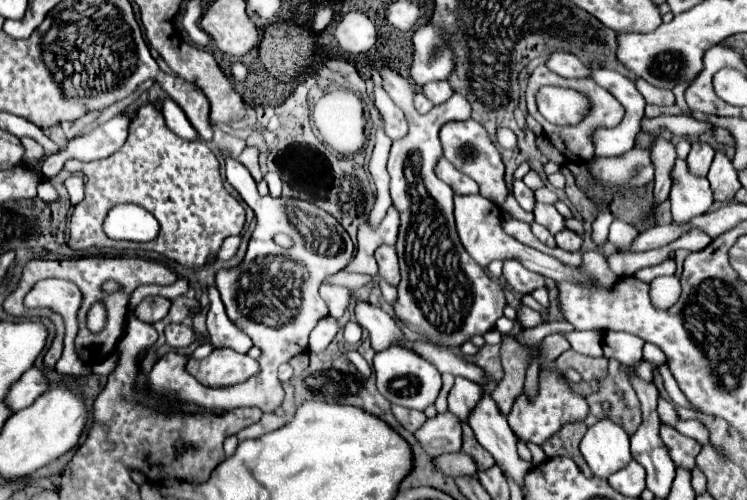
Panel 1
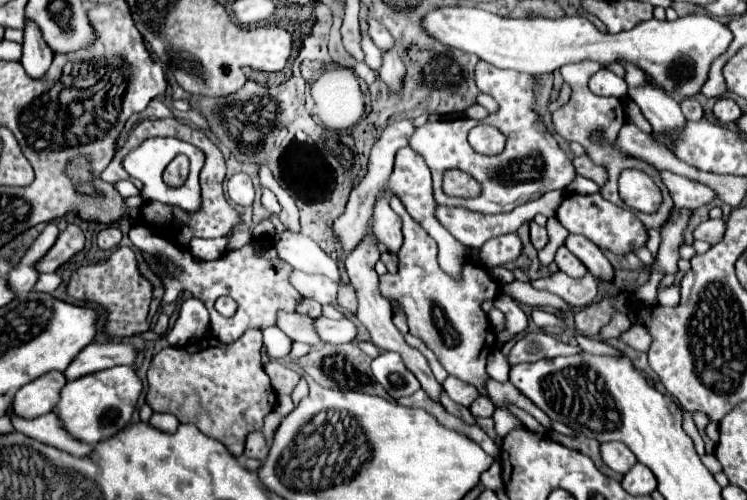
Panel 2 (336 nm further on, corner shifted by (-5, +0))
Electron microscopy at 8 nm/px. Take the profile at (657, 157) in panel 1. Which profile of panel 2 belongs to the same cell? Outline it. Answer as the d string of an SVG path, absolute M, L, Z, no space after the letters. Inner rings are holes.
M445 6L427 12L421 18L421 28L427 36L449 48L477 54L497 68L535 76L581 60L595 60L603 66L617 62L617 58L627 60L651 76L653 84L681 98L695 96L701 90L713 58L723 54L731 42L729 28L707 14L693 14L677 18L675 22L659 22L653 18L637 24L629 32L603 34L583 16L565 16L559 20L503 18L471 6Z

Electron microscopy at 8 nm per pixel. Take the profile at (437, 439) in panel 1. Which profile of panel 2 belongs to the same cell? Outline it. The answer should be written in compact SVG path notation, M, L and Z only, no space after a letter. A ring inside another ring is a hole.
M479 396L479 398L471 404L471 414L473 414L473 416L483 416L483 418L487 418L487 416L493 416L493 412L495 412L495 406L493 406L493 402L491 402L489 396Z

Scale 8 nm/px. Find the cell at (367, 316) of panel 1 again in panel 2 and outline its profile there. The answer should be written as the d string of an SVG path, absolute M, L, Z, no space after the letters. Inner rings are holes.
M279 232L273 236L271 242L279 258L291 264L293 268L303 270L307 274L325 274L331 280L339 282L337 264L311 238L293 232Z

